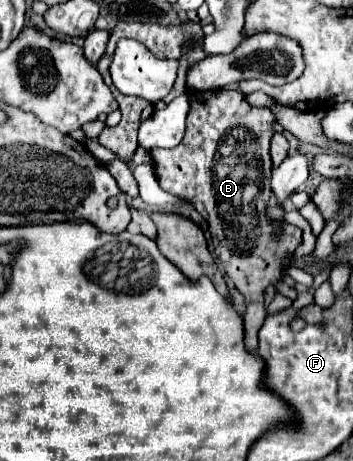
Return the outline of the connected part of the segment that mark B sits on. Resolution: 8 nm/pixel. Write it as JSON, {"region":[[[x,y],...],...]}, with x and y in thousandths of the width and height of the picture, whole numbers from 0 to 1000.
{"region":[[[609,193],[609,197],[535,197],[535,249],[518,306],[490,323],[428,323],[422,336],[439,354],[445,388],[456,410],[496,427],[518,427],[552,445],[552,453],[581,471],[598,501],[598,523],[615,549],[620,570],[671,627],[694,640],[694,753],[705,761],[728,757],[728,722],[751,696],[745,631],[756,618],[779,614],[790,601],[790,579],[807,562],[824,562],[824,549],[853,527],[853,497],[796,479],[796,501],[779,505],[779,479],[756,471],[756,436],[773,423],[768,414],[768,336],[762,310],[773,297],[773,245],[756,232],[705,228],[683,197],[660,193]]]}

